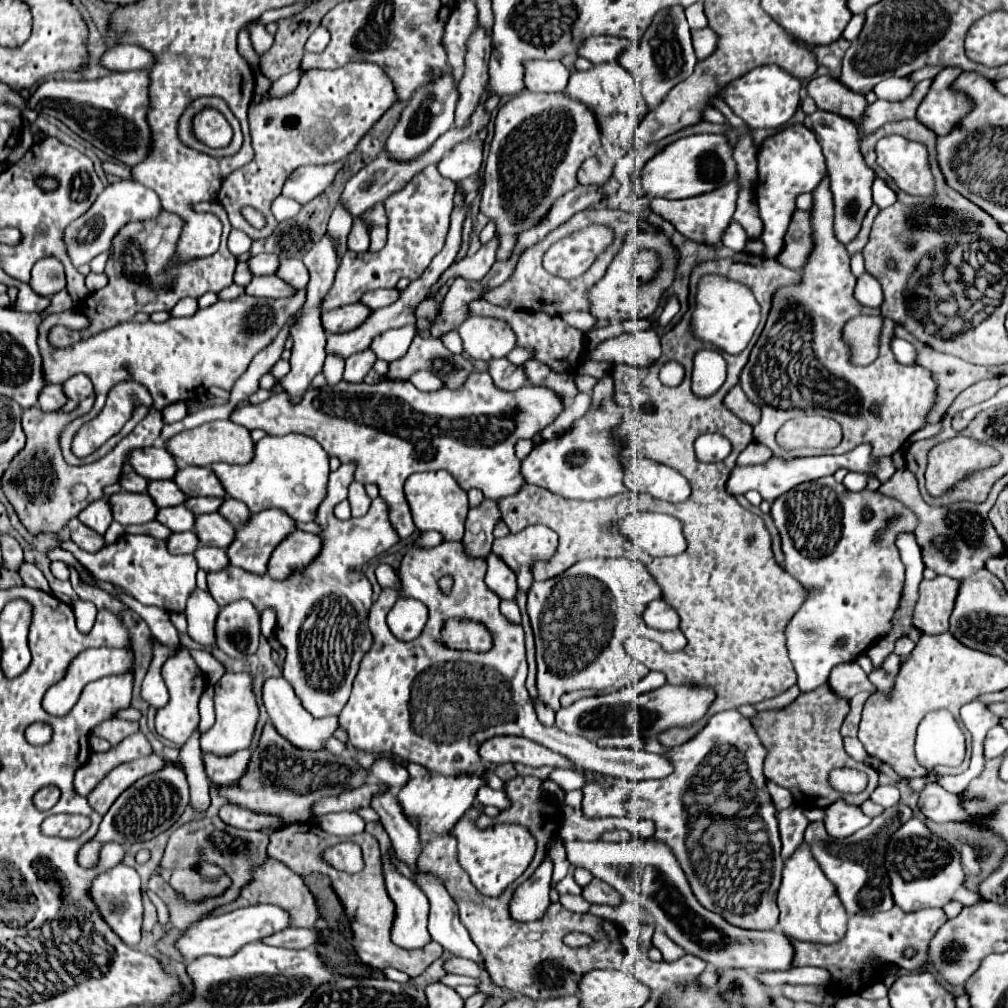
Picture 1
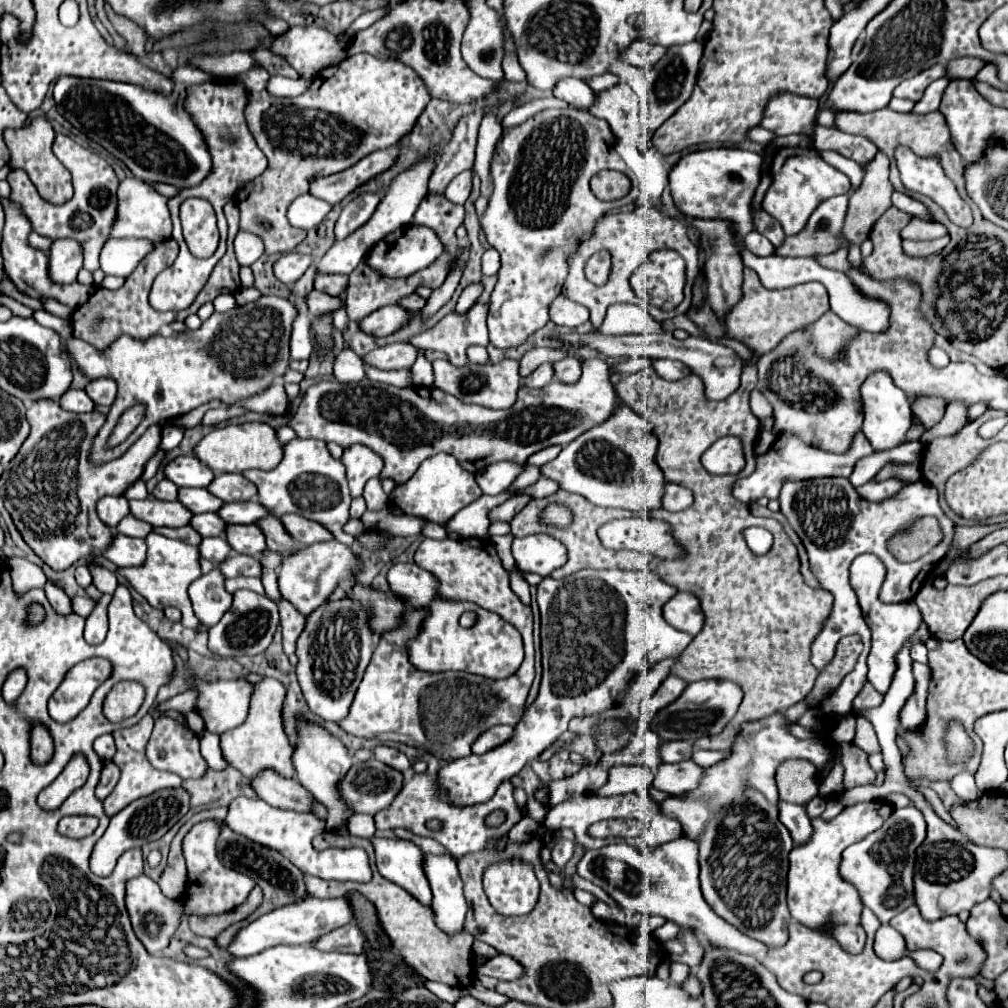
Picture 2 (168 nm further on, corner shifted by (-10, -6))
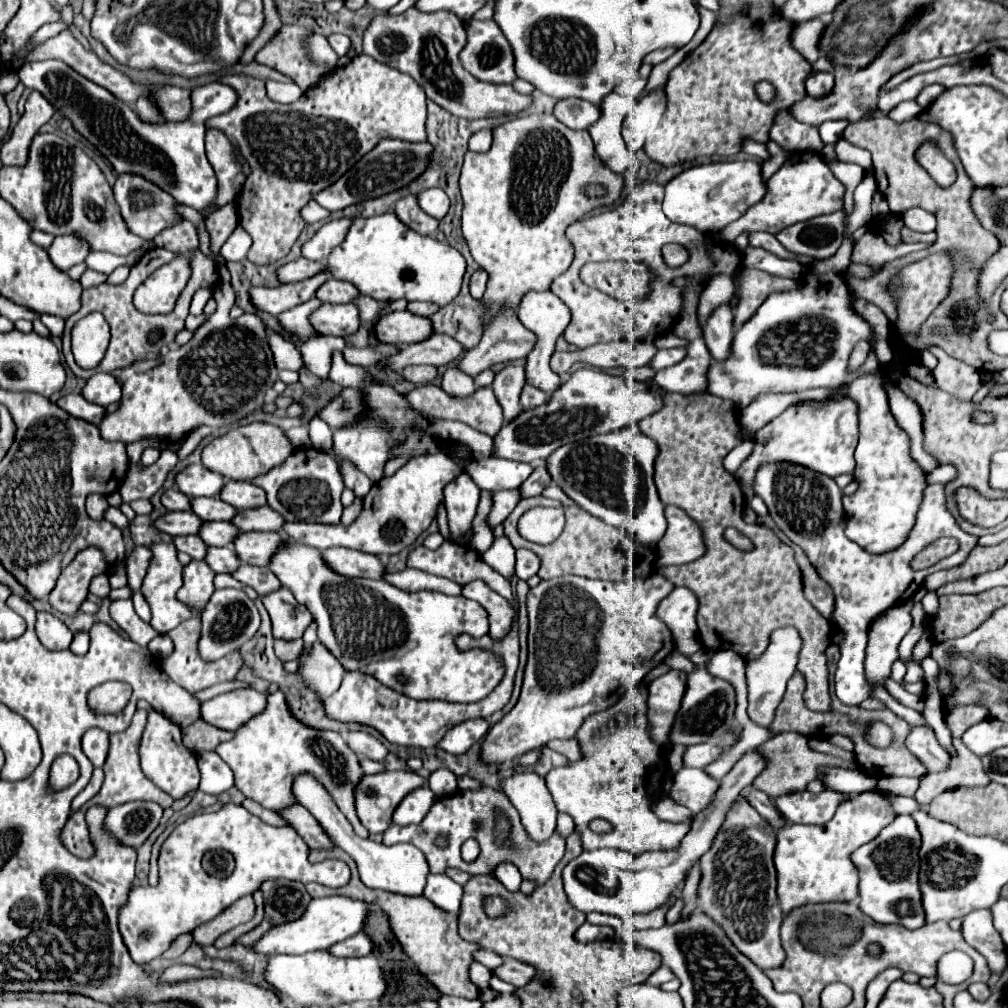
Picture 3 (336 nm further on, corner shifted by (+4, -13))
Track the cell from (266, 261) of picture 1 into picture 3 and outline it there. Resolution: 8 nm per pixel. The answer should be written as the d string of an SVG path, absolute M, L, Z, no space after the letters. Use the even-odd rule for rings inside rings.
M298 258L298 260L294 260L294 262L284 264L284 266L278 270L278 276L280 276L280 282L286 284L286 282L298 282L298 280L312 278L312 276L320 274L322 270L324 270L324 264L312 262L312 260L306 260L306 258Z

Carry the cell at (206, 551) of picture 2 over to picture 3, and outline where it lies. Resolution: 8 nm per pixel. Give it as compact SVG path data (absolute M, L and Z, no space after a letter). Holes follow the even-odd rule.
M208 548L208 556L204 558L208 562L208 566L214 572L236 572L236 568L240 566L240 558L236 556L236 552L232 548Z

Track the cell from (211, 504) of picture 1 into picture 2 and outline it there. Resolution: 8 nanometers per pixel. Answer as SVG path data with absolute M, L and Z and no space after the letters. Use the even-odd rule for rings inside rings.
M256 501L224 503L222 509L218 509L218 517L222 517L222 521L226 521L226 523L254 523L256 519L264 517L264 515L258 515L258 513L268 515L268 511Z

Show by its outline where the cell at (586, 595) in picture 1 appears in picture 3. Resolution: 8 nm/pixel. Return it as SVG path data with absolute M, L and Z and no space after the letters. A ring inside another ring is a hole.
M660 574L620 582L560 576L530 588L526 600L530 634L522 692L516 706L488 732L482 760L502 764L554 738L572 738L586 716L606 710L626 690L636 688L674 650L670 630L656 616L658 604L672 588L674 584Z

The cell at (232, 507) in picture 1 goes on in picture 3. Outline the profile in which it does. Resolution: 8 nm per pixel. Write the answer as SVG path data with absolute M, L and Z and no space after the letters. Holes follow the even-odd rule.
M294 542L278 550L270 562L270 570L310 610L318 626L320 644L344 664L346 672L374 676L380 684L414 700L448 702L482 700L502 676L502 666L492 654L478 648L458 652L454 644L460 632L472 638L488 634L488 614L474 600L426 590L406 592L386 580L346 578L324 564L322 550ZM400 672L408 676L408 684L396 680Z

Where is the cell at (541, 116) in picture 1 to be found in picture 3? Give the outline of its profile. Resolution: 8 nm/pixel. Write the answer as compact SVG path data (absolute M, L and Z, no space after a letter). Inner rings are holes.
M530 114L530 116L518 116L518 118L512 118L496 128L492 128L492 146L486 154L474 154L474 152L466 152L466 158L464 158L464 166L462 166L462 176L460 176L460 190L462 190L462 198L464 198L464 210L462 210L462 234L470 246L470 252L474 256L474 260L488 272L490 280L488 280L488 286L486 286L486 292L484 292L484 302L490 304L490 312L494 310L496 304L508 304L512 308L516 308L520 304L520 298L524 296L524 292L528 290L546 290L550 288L550 284L554 282L554 278L558 274L562 274L570 262L572 262L572 256L574 256L574 250L572 250L572 244L566 240L564 236L564 228L570 226L572 222L576 222L580 216L584 216L586 212L590 212L592 208L596 206L604 206L604 204L612 204L620 192L622 192L622 186L624 186L624 176L618 176L614 172L610 172L608 168L604 168L600 164L600 160L596 160L594 156L594 144L592 144L592 138L586 130L570 130L568 126L564 126L562 122L558 122L552 114ZM588 184L598 184L598 186L604 186L606 194L600 198L600 196L586 196L584 192L584 186Z

